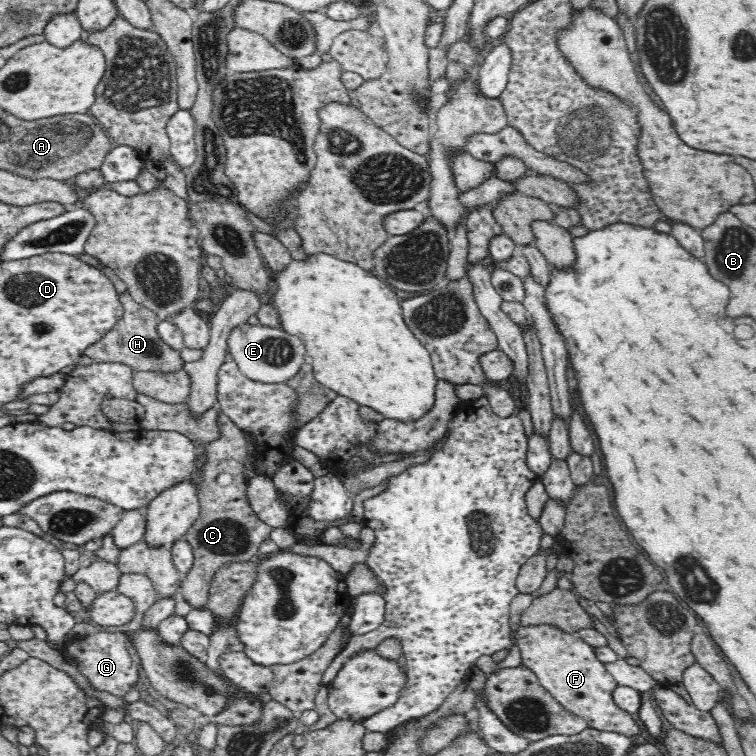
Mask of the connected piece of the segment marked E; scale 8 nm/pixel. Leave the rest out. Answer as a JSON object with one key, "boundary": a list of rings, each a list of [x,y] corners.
{"boundary":[[[253,321],[252,324],[244,323],[242,326],[236,327],[231,330],[228,343],[228,355],[242,374],[254,382],[260,384],[287,384],[301,372],[302,366],[308,361],[306,348],[303,345],[302,339],[292,336],[284,332],[282,328],[270,328],[262,326]]]}

